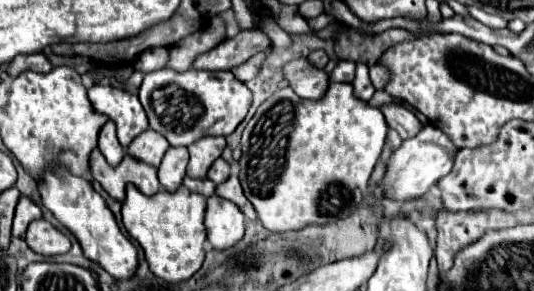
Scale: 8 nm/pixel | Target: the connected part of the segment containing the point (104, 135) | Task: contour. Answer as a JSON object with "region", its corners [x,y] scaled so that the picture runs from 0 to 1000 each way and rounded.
{"region":[[[200,416],[185,457],[185,512],[189,526],[197,533],[200,560],[204,567],[223,567],[223,553],[234,540],[234,519],[227,505],[227,491],[219,485],[219,464],[215,464],[215,423],[212,416]]]}

